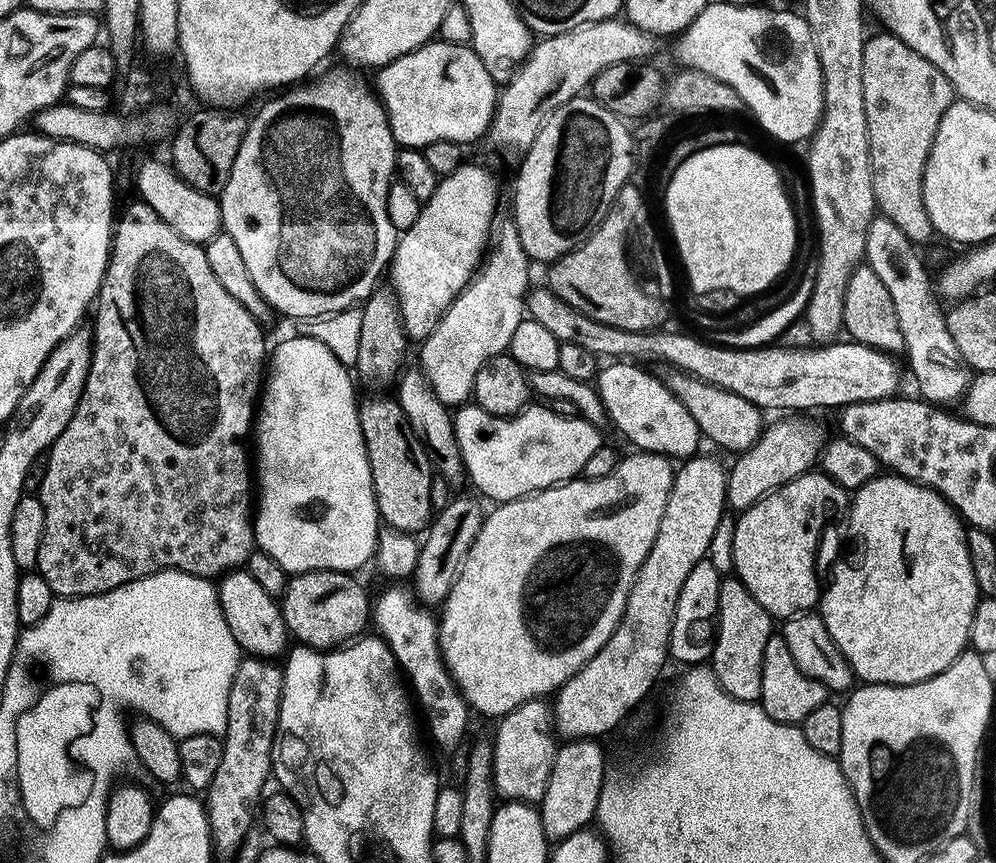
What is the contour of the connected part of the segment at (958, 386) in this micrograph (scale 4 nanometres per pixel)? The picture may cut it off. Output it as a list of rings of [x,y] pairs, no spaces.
[[[873,215],[864,247],[867,267],[872,268],[874,274],[882,278],[886,290],[890,290],[896,326],[904,339],[904,352],[916,375],[916,384],[921,392],[919,395],[933,406],[948,406],[944,404],[952,404],[955,400],[957,403],[963,397],[968,388],[970,369],[960,357],[958,346],[954,346],[954,338],[950,338],[942,308],[940,312],[941,301],[934,291],[933,277],[932,280],[928,277],[928,268],[923,258],[916,253],[916,247],[901,228],[890,222],[890,218]]]

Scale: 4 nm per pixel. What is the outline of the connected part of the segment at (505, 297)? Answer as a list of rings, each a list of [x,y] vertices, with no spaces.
[[[508,222],[499,232],[500,229],[472,281],[454,298],[438,326],[434,326],[432,333],[419,345],[418,367],[428,380],[432,393],[445,406],[463,405],[471,397],[476,375],[486,362],[490,362],[490,358],[508,352],[510,338],[514,338],[514,330],[518,330],[526,316],[530,258],[516,233],[515,223]]]

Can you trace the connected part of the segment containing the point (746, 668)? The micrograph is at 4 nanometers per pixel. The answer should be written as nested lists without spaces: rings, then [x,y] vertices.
[[[739,578],[721,579],[720,597],[714,621],[714,639],[710,657],[711,675],[735,700],[759,701],[762,690],[762,662],[766,642],[774,634],[774,617],[746,590]]]

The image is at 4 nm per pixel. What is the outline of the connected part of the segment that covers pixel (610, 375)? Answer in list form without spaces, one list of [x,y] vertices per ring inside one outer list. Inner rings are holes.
[[[615,361],[601,367],[596,376],[595,388],[600,395],[607,419],[614,422],[621,434],[639,451],[653,452],[674,460],[686,460],[697,453],[702,433],[693,416],[667,385],[644,372],[639,365]]]

